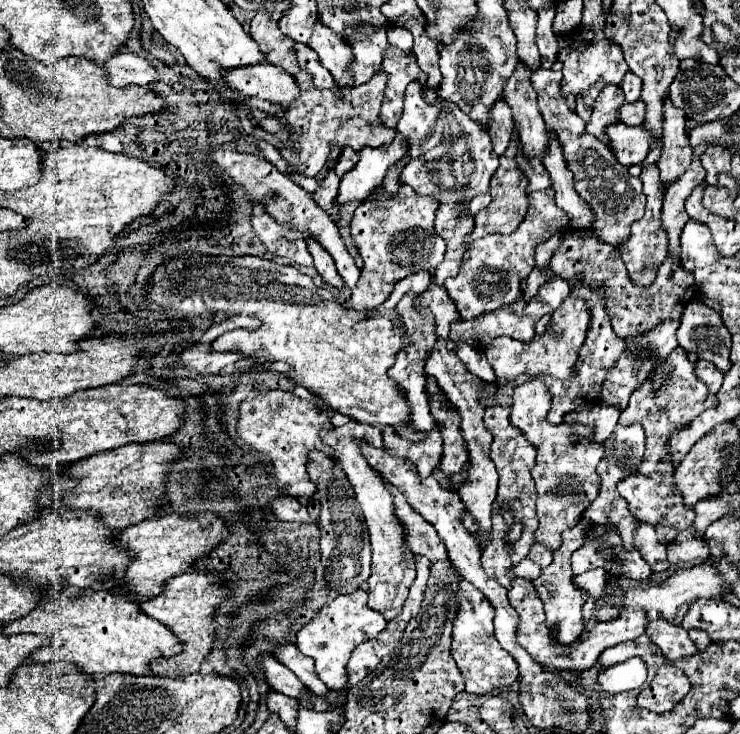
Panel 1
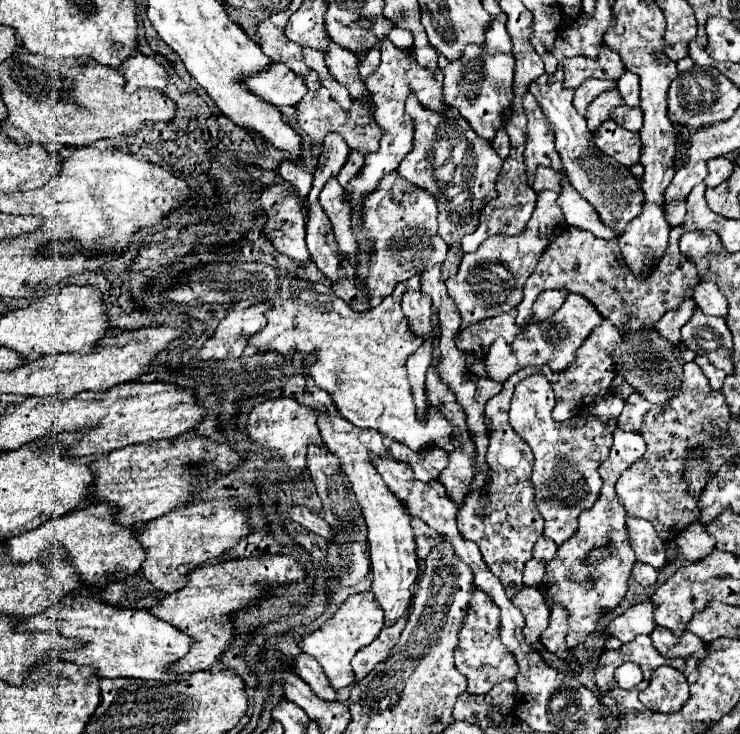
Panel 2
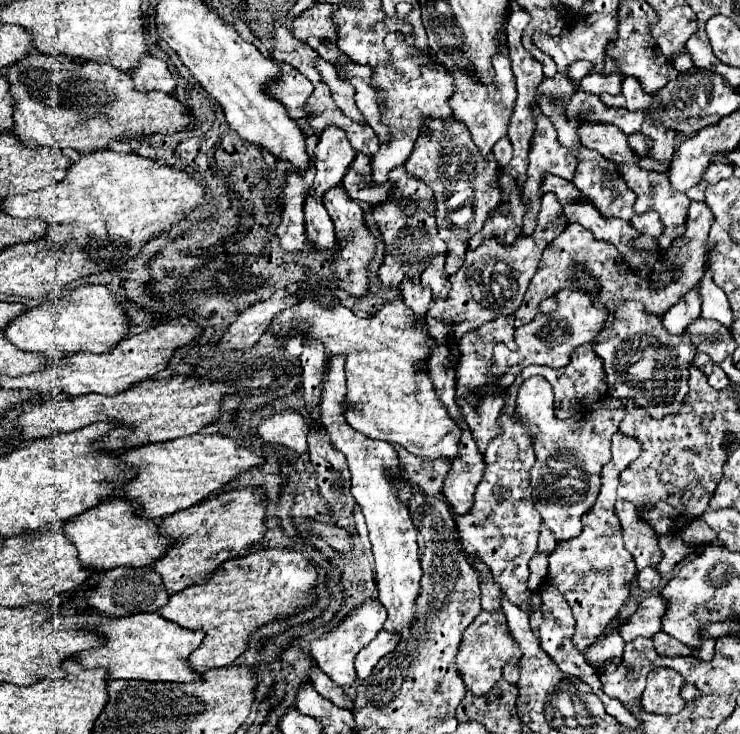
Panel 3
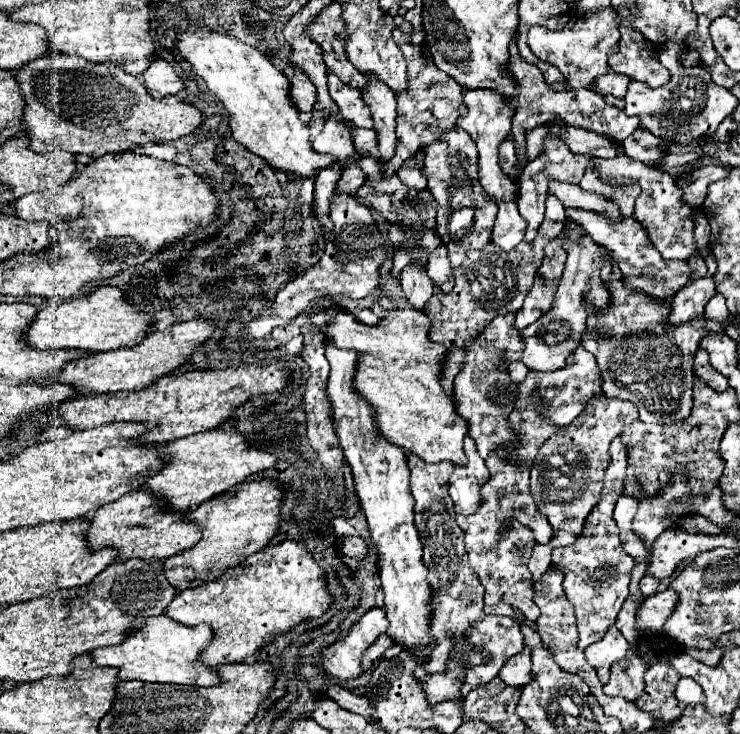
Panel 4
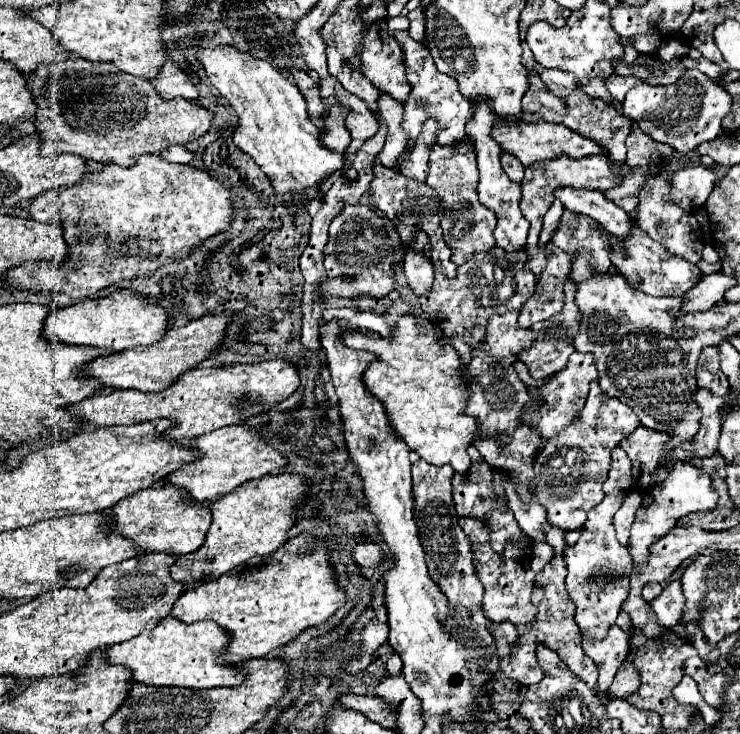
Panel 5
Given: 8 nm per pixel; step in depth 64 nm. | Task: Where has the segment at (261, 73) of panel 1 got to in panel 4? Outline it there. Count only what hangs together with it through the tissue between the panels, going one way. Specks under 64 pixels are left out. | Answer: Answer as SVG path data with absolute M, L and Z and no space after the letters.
M296 72L292 74L290 78L290 84L292 84L292 102L302 110L302 112L310 112L314 102L316 102L316 86L310 82L310 78L304 74L304 72Z

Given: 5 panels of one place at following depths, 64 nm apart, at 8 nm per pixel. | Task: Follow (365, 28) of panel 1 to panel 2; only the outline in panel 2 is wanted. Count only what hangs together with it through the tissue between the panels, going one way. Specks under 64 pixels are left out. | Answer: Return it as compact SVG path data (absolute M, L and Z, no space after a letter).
M378 40L376 42L376 46L374 48L370 48L368 52L364 52L364 56L360 58L360 62L358 62L358 74L360 74L360 80L368 80L368 76L378 68L378 64L380 64L380 46L382 44L382 40Z

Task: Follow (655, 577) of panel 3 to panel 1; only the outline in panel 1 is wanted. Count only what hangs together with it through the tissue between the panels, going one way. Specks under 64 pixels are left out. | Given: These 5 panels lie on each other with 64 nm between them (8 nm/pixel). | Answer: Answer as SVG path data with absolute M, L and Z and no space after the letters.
M592 524L592 526L586 528L584 546L578 548L572 554L572 572L574 574L582 574L582 572L588 572L592 568L604 568L606 572L614 570L622 578L632 578L632 580L640 580L640 582L646 582L650 578L650 574L652 574L650 566L644 562L640 552L636 552L636 548L634 550L624 548L624 542L622 542L620 534L616 532L616 528L600 526L600 524Z

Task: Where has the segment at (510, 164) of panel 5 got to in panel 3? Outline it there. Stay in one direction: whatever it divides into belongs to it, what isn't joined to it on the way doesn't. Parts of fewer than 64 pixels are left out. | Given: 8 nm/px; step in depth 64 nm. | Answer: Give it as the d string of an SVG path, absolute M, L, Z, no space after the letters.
M500 138L500 140L494 144L494 156L496 160L498 160L501 168L504 168L504 166L510 162L512 152L513 147L508 138Z

